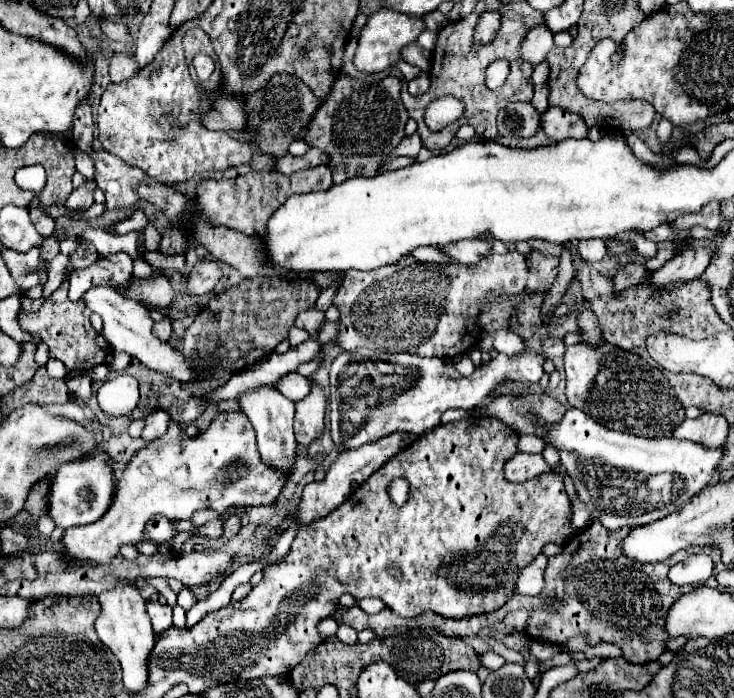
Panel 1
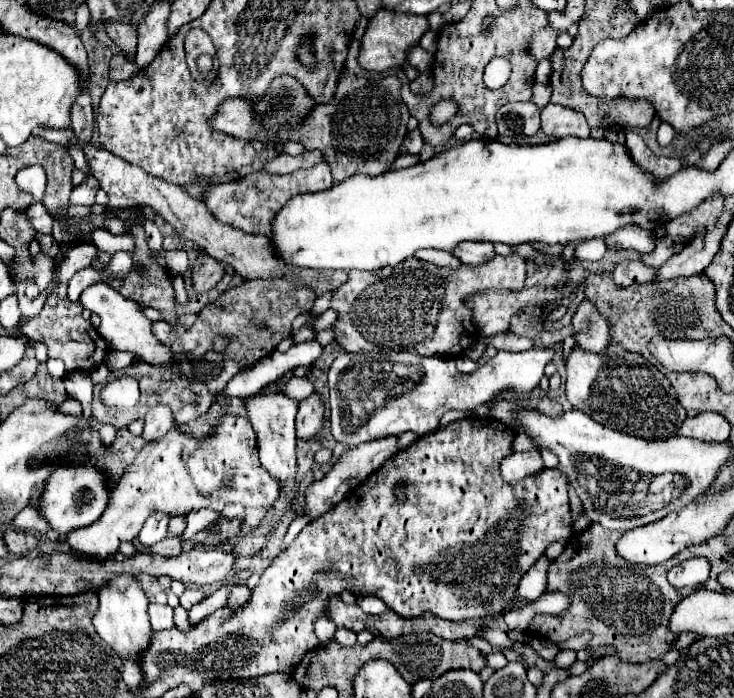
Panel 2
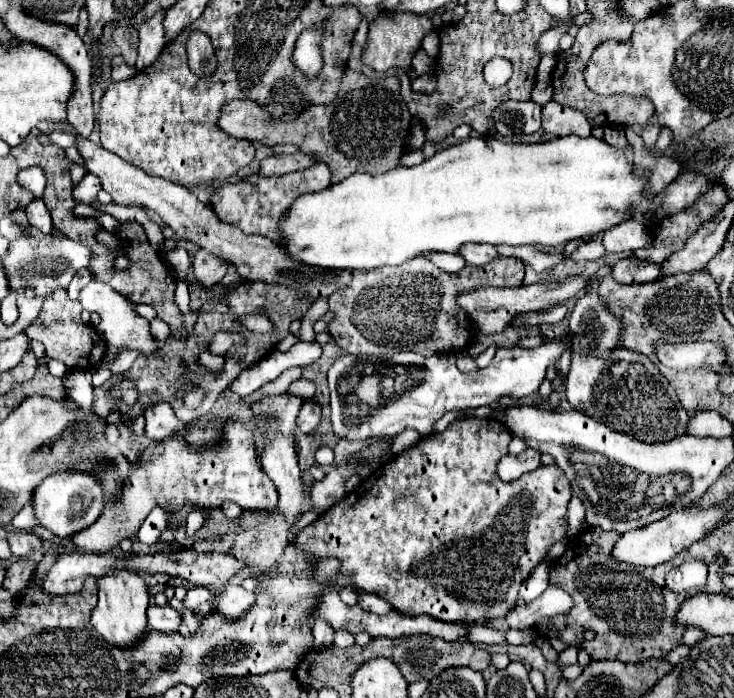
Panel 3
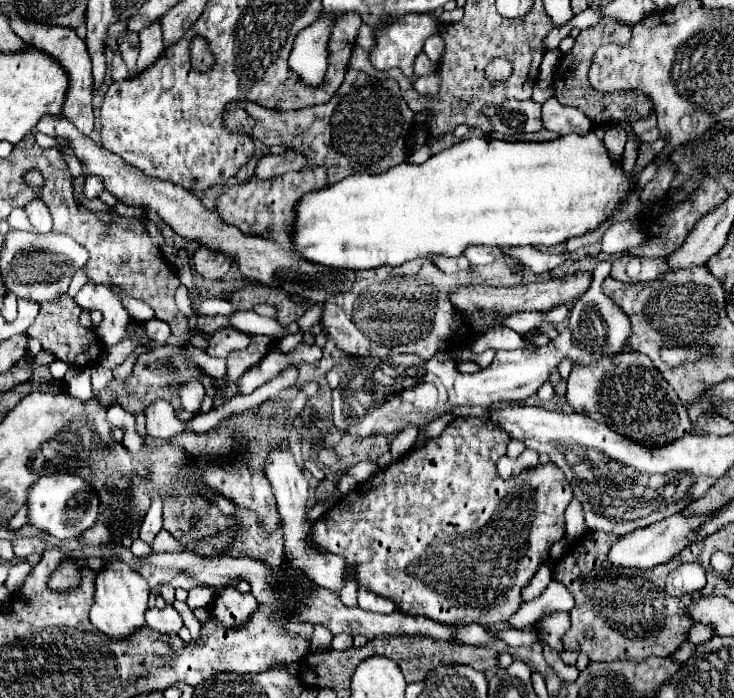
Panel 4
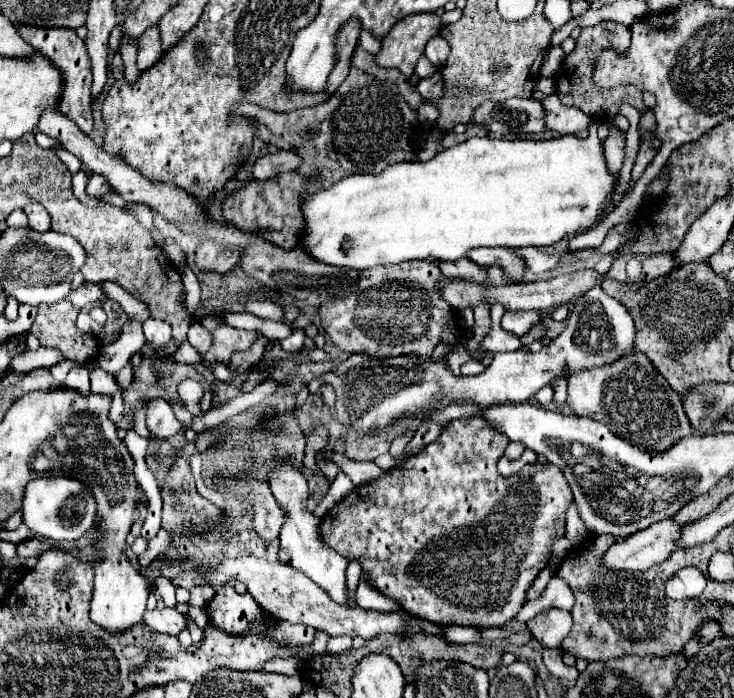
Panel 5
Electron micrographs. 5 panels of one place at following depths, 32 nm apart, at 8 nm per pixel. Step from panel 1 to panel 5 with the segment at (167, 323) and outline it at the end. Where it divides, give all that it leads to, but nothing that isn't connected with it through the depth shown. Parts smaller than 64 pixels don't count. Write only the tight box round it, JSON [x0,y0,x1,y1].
[144,318,172,348]

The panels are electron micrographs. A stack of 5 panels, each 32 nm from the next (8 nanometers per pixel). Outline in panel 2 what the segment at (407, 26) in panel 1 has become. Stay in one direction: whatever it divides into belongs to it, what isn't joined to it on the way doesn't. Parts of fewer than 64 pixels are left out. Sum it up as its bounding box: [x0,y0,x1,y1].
[358,10,428,72]

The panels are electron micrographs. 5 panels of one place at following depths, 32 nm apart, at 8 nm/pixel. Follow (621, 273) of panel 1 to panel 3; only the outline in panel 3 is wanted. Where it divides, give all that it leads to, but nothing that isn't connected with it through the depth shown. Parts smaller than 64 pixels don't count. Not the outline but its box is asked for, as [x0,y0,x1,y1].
[612,258,660,284]

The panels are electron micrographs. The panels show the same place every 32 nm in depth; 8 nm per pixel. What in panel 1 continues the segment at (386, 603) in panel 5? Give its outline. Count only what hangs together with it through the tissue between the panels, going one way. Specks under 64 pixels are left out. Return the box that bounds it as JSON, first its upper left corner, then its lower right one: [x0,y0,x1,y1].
[358,598,384,614]

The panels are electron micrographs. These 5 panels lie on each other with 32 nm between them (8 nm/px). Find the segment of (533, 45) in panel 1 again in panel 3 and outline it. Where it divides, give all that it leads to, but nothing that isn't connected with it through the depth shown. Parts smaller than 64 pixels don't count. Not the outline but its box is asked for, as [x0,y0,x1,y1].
[536,28,568,56]

